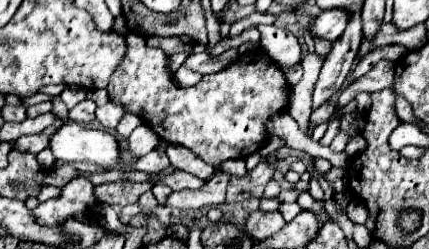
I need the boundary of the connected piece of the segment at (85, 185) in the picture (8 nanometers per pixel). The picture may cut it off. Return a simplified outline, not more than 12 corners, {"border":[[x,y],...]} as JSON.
{"border":[[76,177],[62,197],[40,203],[40,225],[62,225],[74,213],[94,213],[98,201],[88,177]]}

